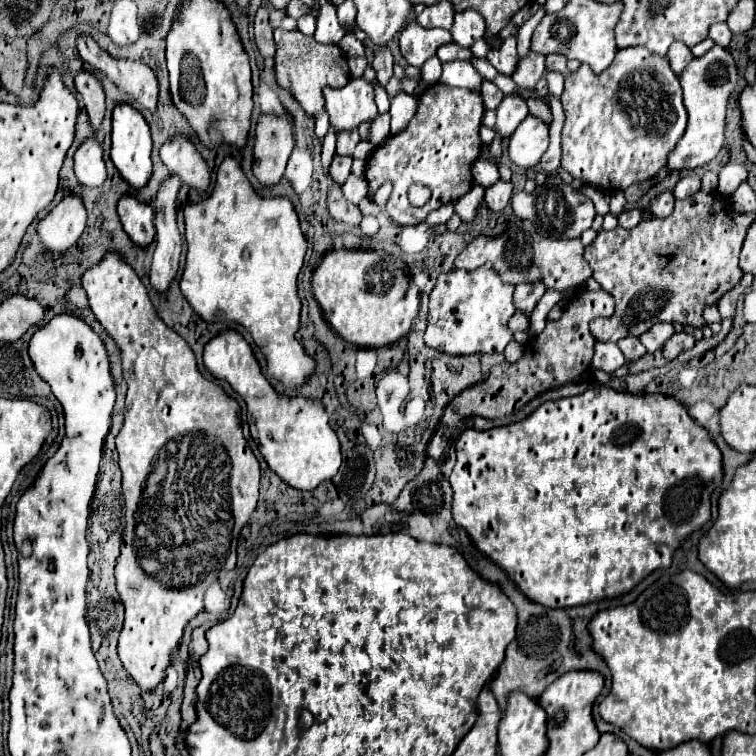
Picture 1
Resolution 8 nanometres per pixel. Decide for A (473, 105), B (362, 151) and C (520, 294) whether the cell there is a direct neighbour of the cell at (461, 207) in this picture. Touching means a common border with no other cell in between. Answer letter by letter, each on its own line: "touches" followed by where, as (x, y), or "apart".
A: touches (464, 194)
B: apart
C: apart

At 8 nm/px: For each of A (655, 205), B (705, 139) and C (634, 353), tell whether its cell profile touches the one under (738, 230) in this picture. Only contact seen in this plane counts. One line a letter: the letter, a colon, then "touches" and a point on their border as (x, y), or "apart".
A: touches (667, 215)
B: apart
C: touches (627, 337)

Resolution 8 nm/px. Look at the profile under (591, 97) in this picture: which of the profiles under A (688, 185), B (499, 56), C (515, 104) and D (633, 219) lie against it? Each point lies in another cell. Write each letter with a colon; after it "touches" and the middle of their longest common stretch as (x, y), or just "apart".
A: apart
B: apart
C: apart
D: apart

